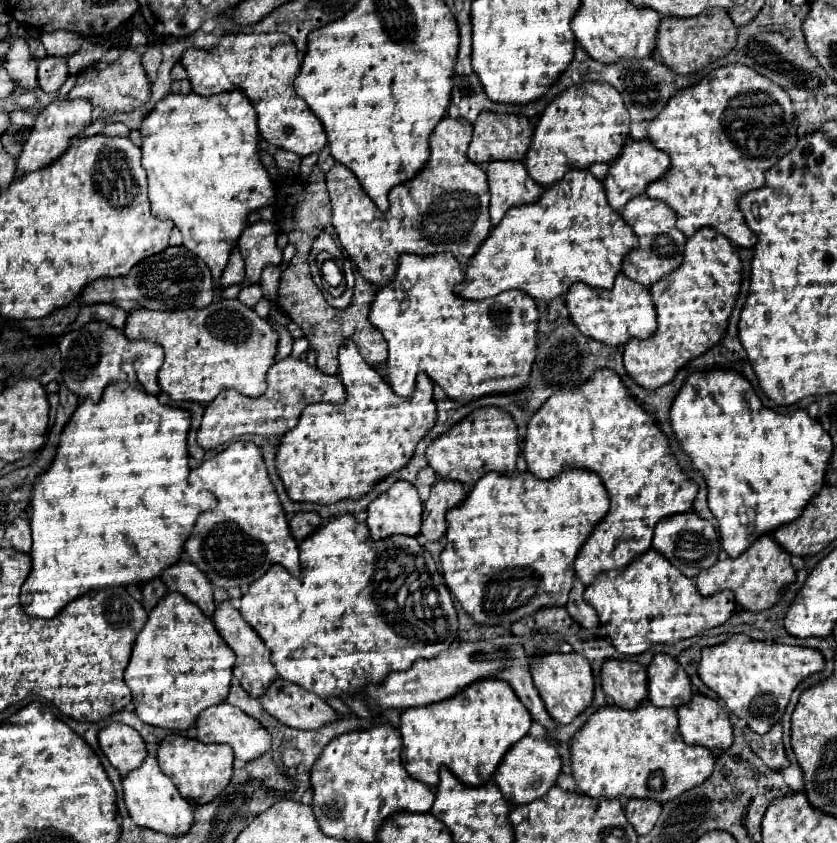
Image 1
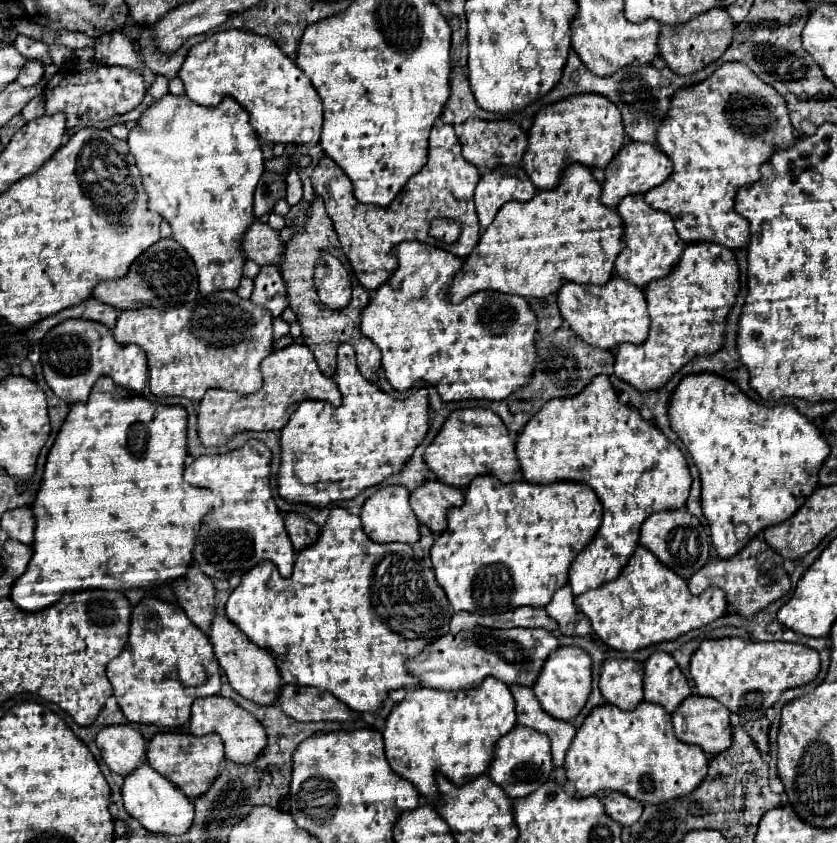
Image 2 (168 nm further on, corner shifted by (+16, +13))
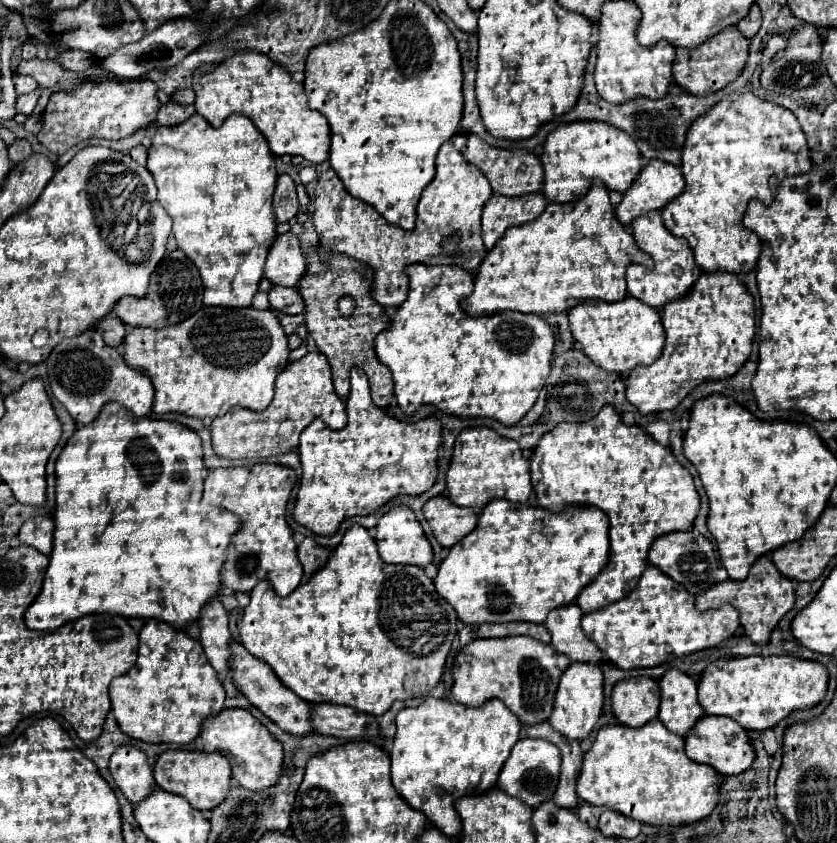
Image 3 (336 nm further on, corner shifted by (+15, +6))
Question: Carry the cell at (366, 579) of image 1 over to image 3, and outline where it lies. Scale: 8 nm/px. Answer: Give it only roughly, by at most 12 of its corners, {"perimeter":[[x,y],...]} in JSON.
{"perimeter":[[345,533],[243,647],[309,703],[383,715],[427,697],[455,609]]}

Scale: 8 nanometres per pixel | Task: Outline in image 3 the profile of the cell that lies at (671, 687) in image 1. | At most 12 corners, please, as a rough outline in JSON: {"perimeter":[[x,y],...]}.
{"perimeter":[[679,669],[659,681],[661,723],[681,737],[705,717],[697,681]]}

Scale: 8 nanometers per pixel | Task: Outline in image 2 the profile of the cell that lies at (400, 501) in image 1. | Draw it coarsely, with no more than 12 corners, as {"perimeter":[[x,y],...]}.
{"perimeter":[[382,486],[362,506],[374,542],[420,538],[404,486]]}

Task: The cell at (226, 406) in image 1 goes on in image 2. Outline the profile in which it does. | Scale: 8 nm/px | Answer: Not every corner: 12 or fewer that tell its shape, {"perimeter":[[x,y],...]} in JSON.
{"perimeter":[[306,344],[274,348],[254,394],[210,388],[198,438],[280,430],[302,400],[340,404]]}

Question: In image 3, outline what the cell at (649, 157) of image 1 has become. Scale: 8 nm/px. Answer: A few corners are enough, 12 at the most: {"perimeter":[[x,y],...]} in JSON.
{"perimeter":[[649,161],[623,201],[617,219],[629,225],[679,197],[679,167]]}

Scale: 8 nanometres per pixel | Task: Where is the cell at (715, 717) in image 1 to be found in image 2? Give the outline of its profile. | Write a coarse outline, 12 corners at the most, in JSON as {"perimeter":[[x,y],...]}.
{"perimeter":[[690,694],[672,712],[678,740],[730,746],[730,710]]}

